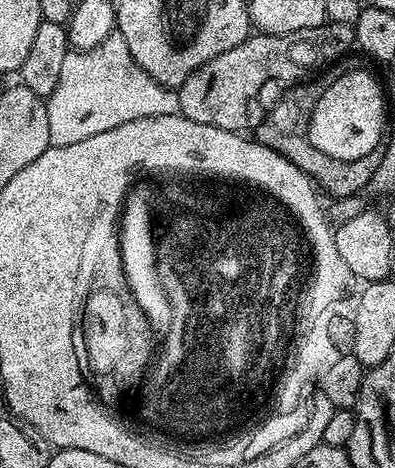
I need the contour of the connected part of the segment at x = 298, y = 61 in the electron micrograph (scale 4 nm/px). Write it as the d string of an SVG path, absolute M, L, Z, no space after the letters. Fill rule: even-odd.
M331 25L330 27L324 28L322 31L319 29L302 29L296 33L259 33L258 35L252 35L248 37L246 41L241 42L237 47L233 47L233 51L225 51L221 55L209 59L209 63L205 63L200 69L195 69L193 75L189 75L189 79L185 79L185 83L180 85L177 90L179 95L179 112L182 113L183 116L193 119L193 123L209 123L209 127L221 127L225 131L246 134L248 131L255 130L255 128L263 122L263 115L265 112L265 104L263 105L263 88L265 88L266 85L283 85L282 87L290 87L308 80L312 75L318 74L320 70L322 70L319 68L323 65L323 56L341 56L342 53L346 51L347 44L350 46L354 40L354 28L349 25Z

